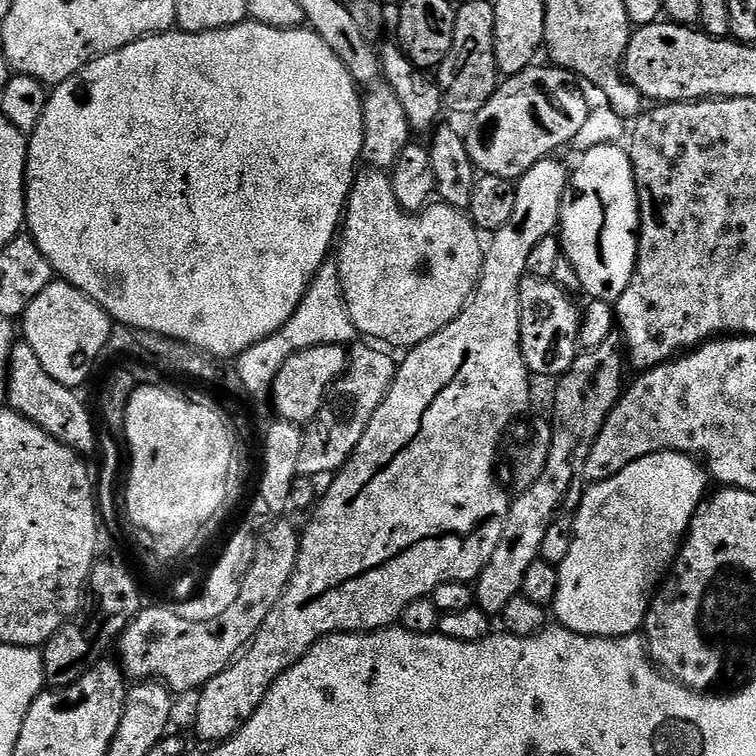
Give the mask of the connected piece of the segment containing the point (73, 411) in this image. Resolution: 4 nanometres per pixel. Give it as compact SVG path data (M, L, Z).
M23 342L13 343L12 353L8 359L8 399L7 407L11 411L22 414L27 420L32 420L46 434L50 434L58 442L70 446L81 454L94 453L98 448L98 431L92 425L92 416L88 408L76 397L73 389L65 384L59 384L38 362L38 354L30 350L30 346Z

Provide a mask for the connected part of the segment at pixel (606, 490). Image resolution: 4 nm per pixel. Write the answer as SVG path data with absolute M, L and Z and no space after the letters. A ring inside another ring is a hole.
M655 452L630 466L626 466L618 474L614 474L609 480L601 480L593 483L592 488L580 500L580 509L574 515L574 535L570 554L566 554L566 562L558 566L560 581L558 582L558 594L556 600L550 605L554 613L554 620L559 627L568 628L572 632L577 632L583 636L634 636L643 629L644 619L648 613L648 608L652 605L652 597L656 595L662 581L670 571L670 565L675 561L677 552L680 551L682 537L687 533L689 526L697 508L700 507L709 491L710 477L699 459L687 456L681 452Z

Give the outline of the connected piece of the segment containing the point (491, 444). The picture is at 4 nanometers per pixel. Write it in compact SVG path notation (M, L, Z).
M556 158L539 160L533 168L526 170L526 174L515 181L516 197L514 198L514 214L510 214L510 222L499 228L497 232L491 233L486 244L486 255L484 258L484 269L480 271L480 282L476 286L475 293L463 312L454 318L438 334L426 338L426 342L416 345L407 353L403 361L399 361L396 370L396 379L392 381L390 390L384 396L384 400L374 410L374 418L370 418L370 426L366 426L366 434L362 434L362 442L358 442L356 451L352 453L347 464L331 477L332 485L328 493L319 497L314 511L311 513L312 521L305 526L300 536L300 553L294 566L294 574L288 583L288 589L278 598L274 610L262 622L262 626L256 631L256 637L251 644L228 665L223 668L209 684L199 689L200 701L196 704L196 732L204 740L209 740L209 745L215 746L230 739L242 725L247 724L251 716L256 713L258 706L266 698L270 686L286 670L304 657L315 644L324 636L334 636L337 632L379 632L385 628L393 627L399 621L400 615L414 602L423 596L431 597L432 591L442 582L454 582L462 580L465 582L475 581L480 571L490 562L490 554L498 546L502 538L502 530L506 526L506 518L510 507L510 496L500 489L496 481L496 451L500 448L500 439L508 428L508 423L515 418L519 412L528 408L532 400L532 384L528 367L524 365L522 350L520 349L520 283L528 270L530 254L534 246L542 242L542 238L553 235L560 227L560 211L564 205L564 196L568 192L570 179L570 168L559 164Z

